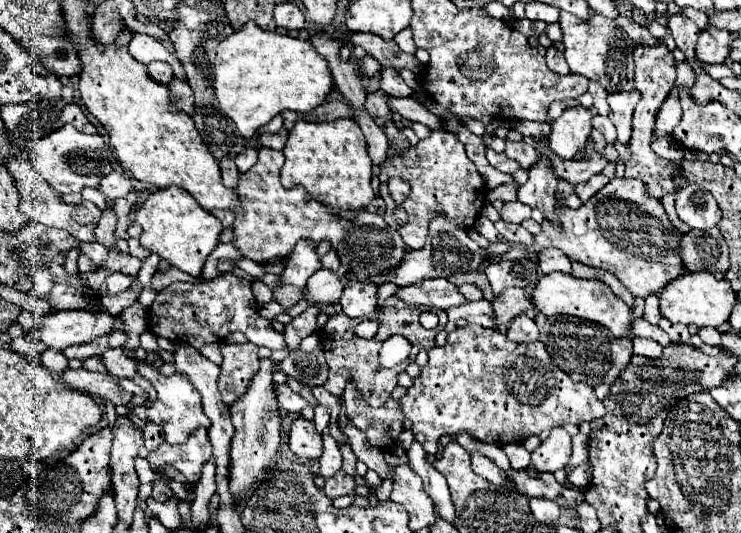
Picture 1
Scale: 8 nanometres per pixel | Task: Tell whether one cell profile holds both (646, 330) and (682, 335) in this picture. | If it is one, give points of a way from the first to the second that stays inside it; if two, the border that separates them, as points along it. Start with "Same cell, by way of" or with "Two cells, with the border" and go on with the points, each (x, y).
Two cells, with the border (658, 325), (671, 338), (671, 341), (673, 343)

